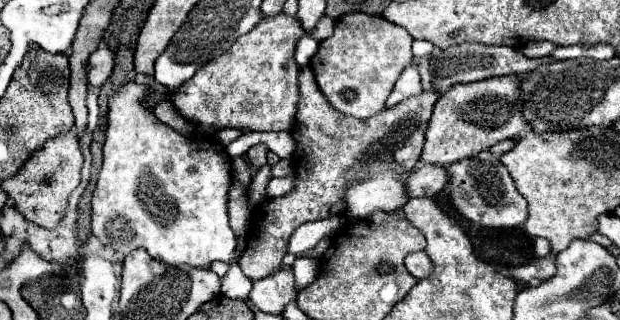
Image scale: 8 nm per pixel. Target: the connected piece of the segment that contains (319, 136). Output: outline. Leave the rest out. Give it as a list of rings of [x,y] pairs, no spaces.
[[[308,65],[300,67],[298,85],[300,101],[296,107],[296,125],[292,129],[292,137],[296,139],[294,155],[298,155],[294,159],[298,173],[296,187],[282,197],[272,197],[260,203],[252,211],[252,215],[260,217],[252,219],[246,235],[248,245],[238,261],[242,273],[250,281],[270,277],[282,267],[288,239],[298,225],[312,219],[318,221],[340,215],[346,187],[354,179],[364,179],[366,175],[372,175],[382,167],[390,167],[392,163],[400,163],[406,169],[416,167],[424,149],[424,135],[428,129],[432,107],[440,99],[438,91],[424,91],[422,95],[408,97],[396,107],[380,111],[370,119],[354,119],[330,107]]]

